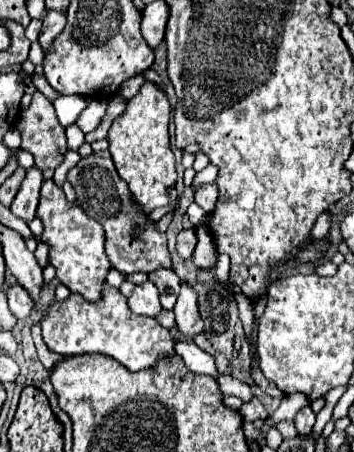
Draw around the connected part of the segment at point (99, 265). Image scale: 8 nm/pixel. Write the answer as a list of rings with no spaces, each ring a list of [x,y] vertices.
[[[44,180],[40,190],[40,204],[36,216],[44,222],[42,242],[50,244],[50,260],[56,266],[56,278],[74,294],[84,296],[88,302],[98,302],[102,298],[102,284],[106,280],[110,260],[104,252],[104,230],[102,226],[84,214],[76,204],[64,198],[64,192],[54,184],[54,180]]]

